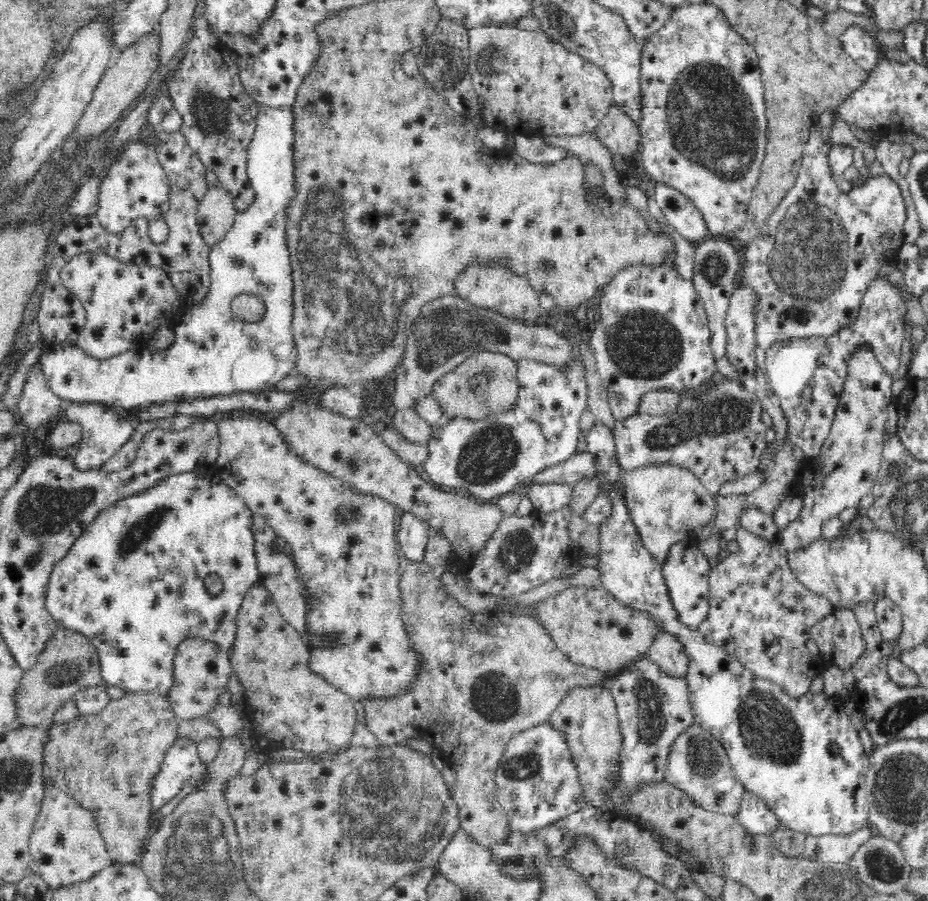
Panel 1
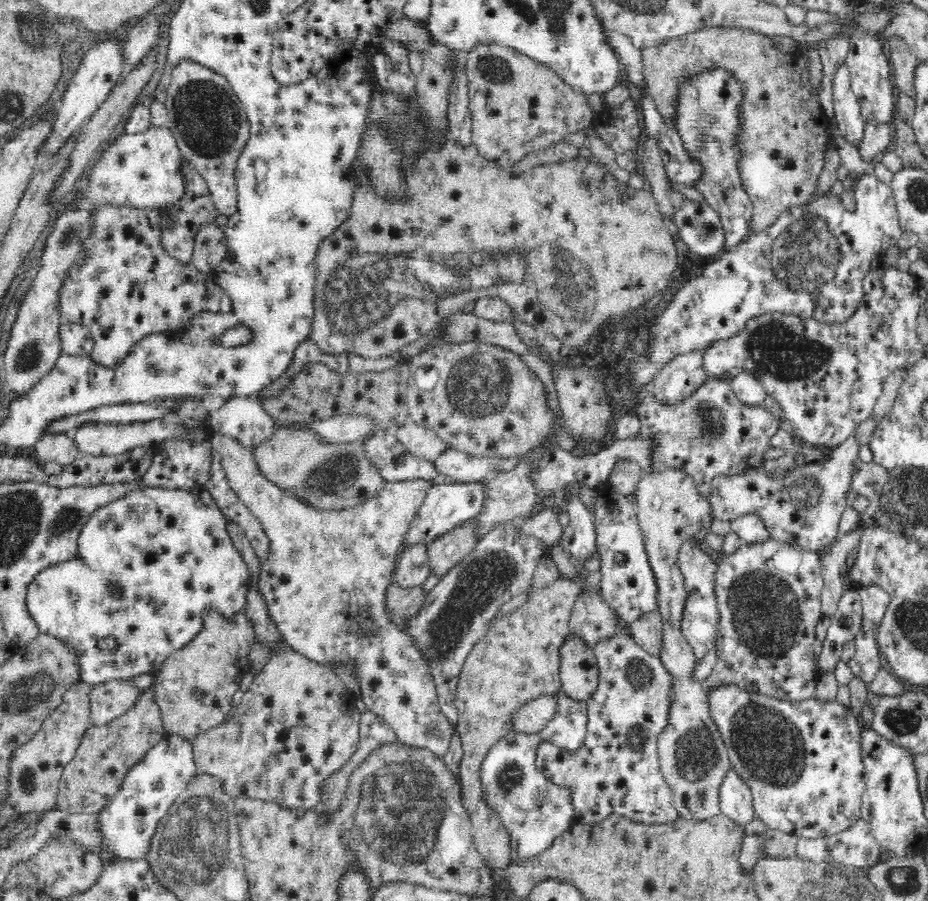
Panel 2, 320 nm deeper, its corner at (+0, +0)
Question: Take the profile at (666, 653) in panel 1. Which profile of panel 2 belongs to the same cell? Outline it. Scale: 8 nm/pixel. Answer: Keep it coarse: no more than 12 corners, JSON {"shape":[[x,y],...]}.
{"shape":[[660,612],[642,614],[629,636],[648,654],[664,648]]}

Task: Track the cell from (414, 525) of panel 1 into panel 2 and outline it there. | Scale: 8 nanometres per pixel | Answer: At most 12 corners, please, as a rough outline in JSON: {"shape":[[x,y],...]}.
{"shape":[[426,543],[399,553],[394,584],[421,585],[430,574]]}

